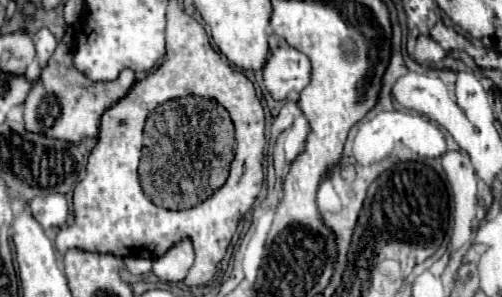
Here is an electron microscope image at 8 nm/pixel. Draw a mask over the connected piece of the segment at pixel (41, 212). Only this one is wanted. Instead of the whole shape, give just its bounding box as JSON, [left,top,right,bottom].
[29,193,67,229]

